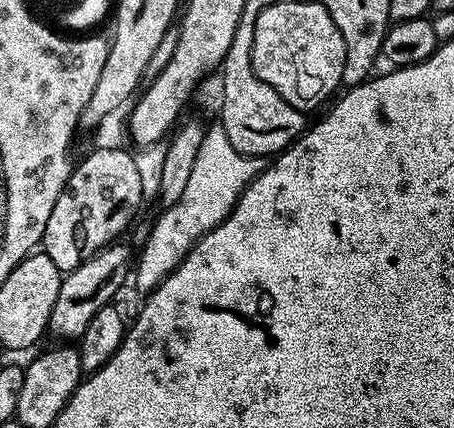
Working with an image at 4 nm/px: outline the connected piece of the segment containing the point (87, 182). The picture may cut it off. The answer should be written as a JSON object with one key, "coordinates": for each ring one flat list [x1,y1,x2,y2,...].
{"coordinates":[[123,149,93,150,72,168,67,186,49,215,49,223,45,223,42,252,57,263,60,273,72,273,81,263,122,238,119,236,130,227,142,201,145,196,134,156]]}

